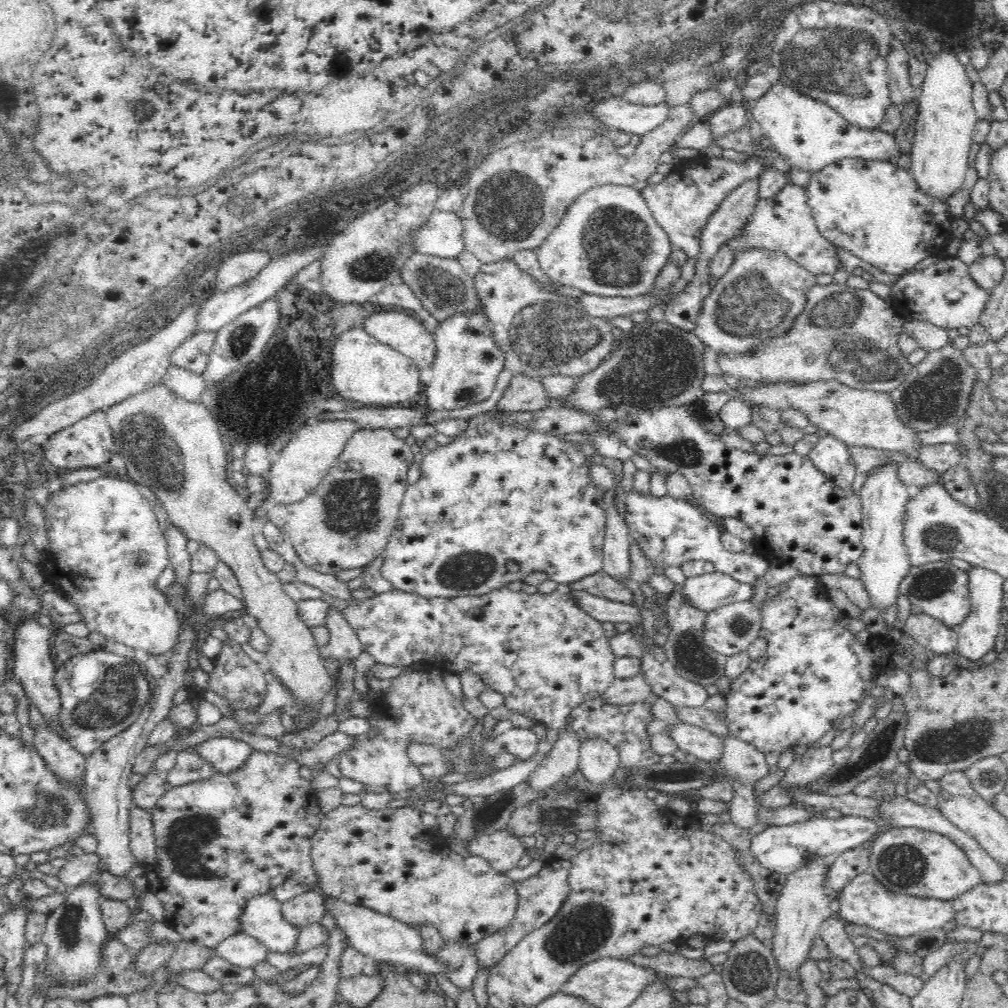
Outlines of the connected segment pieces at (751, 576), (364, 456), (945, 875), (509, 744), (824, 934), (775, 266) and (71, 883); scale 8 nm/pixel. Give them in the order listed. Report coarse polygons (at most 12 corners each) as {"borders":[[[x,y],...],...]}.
{"borders":[[[625,494],[656,574],[706,560],[753,584],[765,556],[725,549],[713,517],[669,494]],[[358,430],[313,493],[266,520],[316,572],[385,554],[415,458]],[[893,827],[869,872],[896,894],[950,901],[982,883],[947,836]],[[512,728],[483,751],[495,759],[510,753],[518,761],[538,753],[539,740],[526,728]],[[824,920],[818,936],[833,957],[861,967],[859,955],[846,932],[846,922]],[[752,248],[704,298],[695,336],[739,355],[790,331],[816,276]],[[95,853],[72,856],[56,877],[68,889],[92,880],[101,869]]]}

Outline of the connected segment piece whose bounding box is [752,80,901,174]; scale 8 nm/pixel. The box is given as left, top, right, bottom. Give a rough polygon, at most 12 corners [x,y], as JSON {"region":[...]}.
{"region":[[779,80],[752,103],[794,170],[889,161],[894,134],[850,124]]}

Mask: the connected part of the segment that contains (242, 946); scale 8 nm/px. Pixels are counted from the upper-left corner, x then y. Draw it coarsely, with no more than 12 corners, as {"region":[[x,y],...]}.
{"region":[[242,932],[216,947],[219,958],[242,968],[267,962],[266,945]]}

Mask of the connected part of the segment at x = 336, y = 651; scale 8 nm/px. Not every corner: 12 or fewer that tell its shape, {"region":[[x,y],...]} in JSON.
{"region":[[331,604],[326,627],[323,660],[340,667],[356,662],[361,642],[344,615]]}

